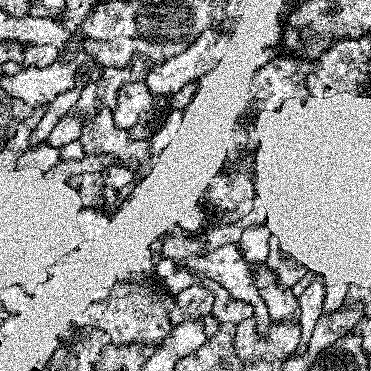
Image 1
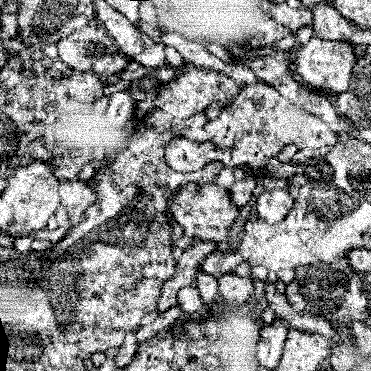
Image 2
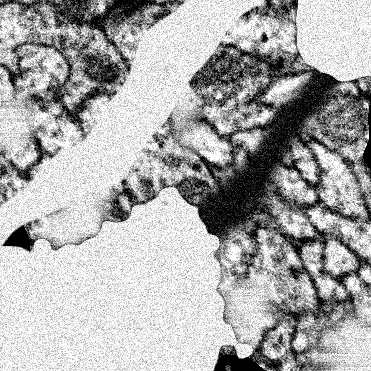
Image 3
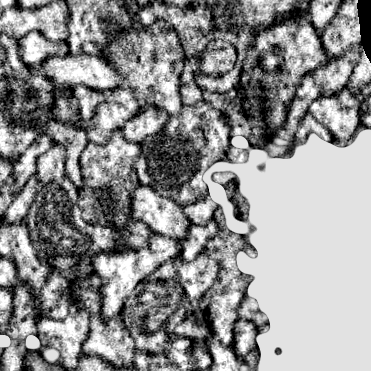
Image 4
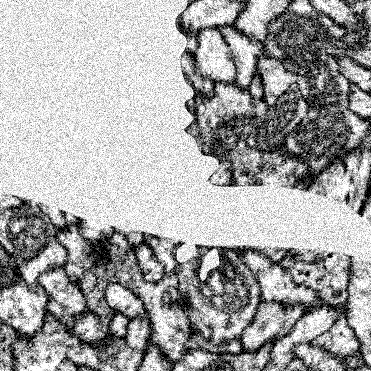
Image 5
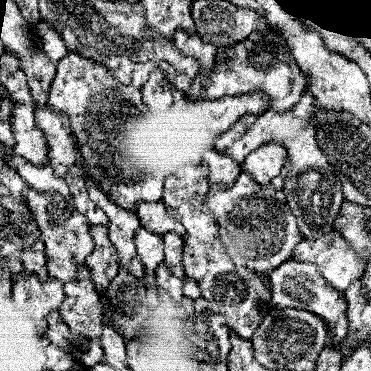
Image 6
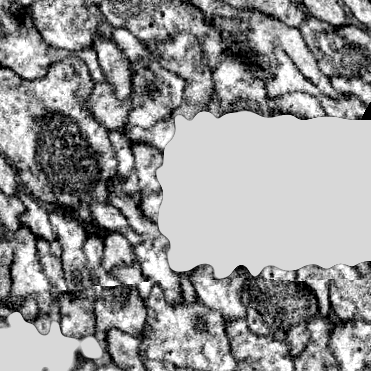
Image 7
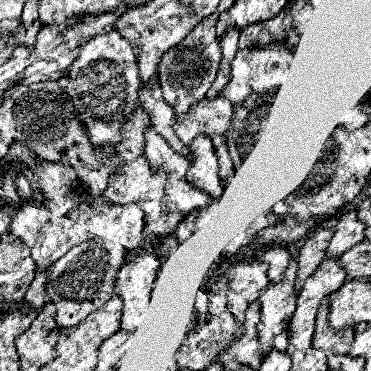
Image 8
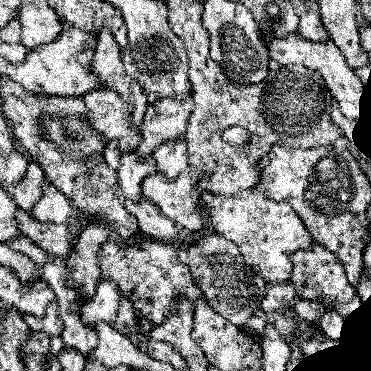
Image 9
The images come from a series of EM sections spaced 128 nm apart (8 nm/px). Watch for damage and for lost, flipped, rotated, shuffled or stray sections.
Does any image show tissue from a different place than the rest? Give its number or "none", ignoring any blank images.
2

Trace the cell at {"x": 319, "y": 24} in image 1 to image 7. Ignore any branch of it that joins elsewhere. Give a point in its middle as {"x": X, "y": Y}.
{"x": 63, "y": 154}

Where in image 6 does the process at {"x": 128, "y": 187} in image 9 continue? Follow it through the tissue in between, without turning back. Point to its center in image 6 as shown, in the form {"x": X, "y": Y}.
{"x": 223, "y": 172}

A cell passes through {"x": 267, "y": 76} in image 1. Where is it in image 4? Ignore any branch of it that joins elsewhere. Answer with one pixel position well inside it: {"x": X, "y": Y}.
{"x": 177, "y": 162}

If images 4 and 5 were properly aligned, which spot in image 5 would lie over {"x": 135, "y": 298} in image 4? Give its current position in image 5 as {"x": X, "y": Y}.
{"x": 240, "y": 268}

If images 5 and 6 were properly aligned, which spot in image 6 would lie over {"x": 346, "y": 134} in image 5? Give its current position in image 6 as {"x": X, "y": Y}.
{"x": 319, "y": 287}

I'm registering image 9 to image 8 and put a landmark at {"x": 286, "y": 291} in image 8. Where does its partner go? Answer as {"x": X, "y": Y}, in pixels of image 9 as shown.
{"x": 91, "y": 255}

